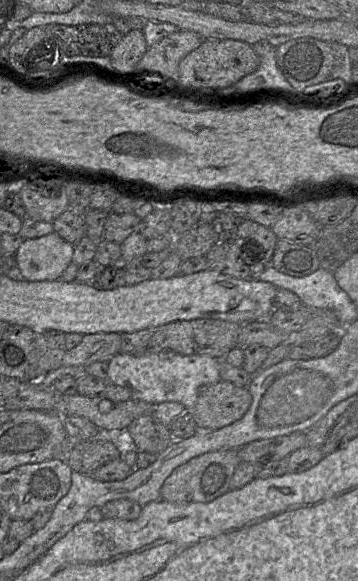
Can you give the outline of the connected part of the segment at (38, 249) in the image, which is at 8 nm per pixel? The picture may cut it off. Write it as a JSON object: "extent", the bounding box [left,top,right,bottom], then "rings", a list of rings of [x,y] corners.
{"extent":[16,232,74,280],"rings":[[[57,232],[26,238],[17,249],[16,266],[25,280],[57,280],[72,262],[74,244]]]}

